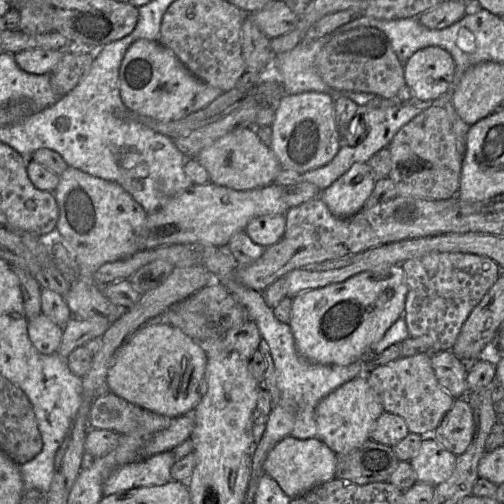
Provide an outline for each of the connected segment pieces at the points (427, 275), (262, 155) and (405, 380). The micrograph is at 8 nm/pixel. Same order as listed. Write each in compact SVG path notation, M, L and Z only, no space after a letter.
M431 253L408 260L401 265L409 287L405 301L405 319L409 336L429 336L433 341L432 352L451 351L463 323L503 272L494 260L466 253Z
M254 128L236 129L205 147L195 158L208 172L210 182L234 190L264 187L275 181L281 165L270 149L258 138Z
M431 353L400 357L366 372L370 386L381 397L385 412L404 419L408 430L420 436L430 436L453 406L455 399L439 384L431 364Z

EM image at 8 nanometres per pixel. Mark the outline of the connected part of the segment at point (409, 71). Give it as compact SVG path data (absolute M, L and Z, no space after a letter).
M438 46L418 50L404 64L404 79L414 99L433 101L450 91L455 62L449 52Z

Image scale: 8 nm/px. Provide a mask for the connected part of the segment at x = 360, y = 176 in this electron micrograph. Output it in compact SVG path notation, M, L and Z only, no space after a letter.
M367 163L354 164L331 186L322 190L319 198L330 212L339 218L348 218L364 208L376 185Z

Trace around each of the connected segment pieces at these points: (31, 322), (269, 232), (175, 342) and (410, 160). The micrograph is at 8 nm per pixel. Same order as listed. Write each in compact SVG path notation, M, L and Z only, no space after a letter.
M40 313L27 320L27 332L35 349L48 355L57 352L62 340L63 327Z
M267 214L251 219L244 231L254 243L267 248L282 238L285 225L285 214Z
M159 320L140 327L117 352L106 377L109 391L155 413L176 418L192 413L205 390L207 356L202 345Z
M444 105L422 110L399 130L387 148L392 161L388 178L394 182L398 197L450 200L457 196L463 159Z

